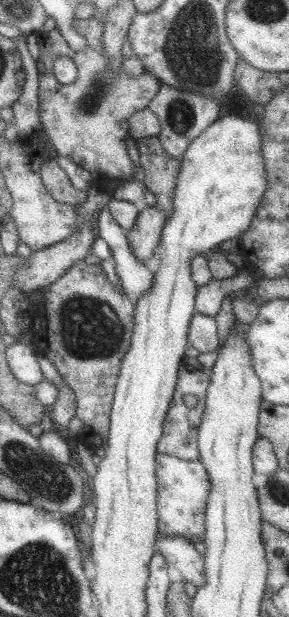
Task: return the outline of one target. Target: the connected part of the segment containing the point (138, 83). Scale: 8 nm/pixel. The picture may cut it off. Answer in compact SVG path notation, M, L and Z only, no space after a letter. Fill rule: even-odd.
M93 16L87 19L75 19L71 27L85 39L85 48L80 51L74 51L67 46L65 39L59 34L55 27L50 31L36 32L36 44L39 50L39 59L35 63L39 72L38 79L38 110L39 121L41 121L42 130L46 134L51 146L55 148L57 155L67 157L93 177L93 183L106 193L113 194L117 187L133 179L133 163L127 156L126 138L128 131L128 119L131 113L139 111L146 107L151 98L159 89L159 80L151 76L151 72L144 70L141 76L133 77L123 70L115 72L109 70L107 66L107 54L103 52L103 26L101 22ZM57 59L66 59L76 65L77 77L69 84L61 84L53 75L53 61Z

